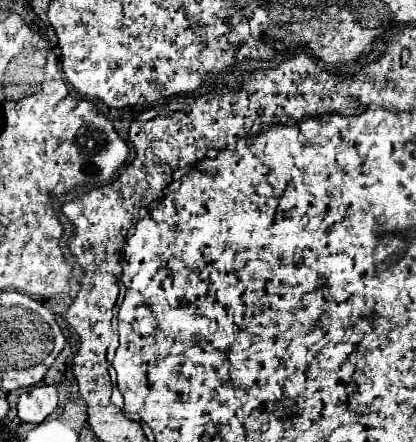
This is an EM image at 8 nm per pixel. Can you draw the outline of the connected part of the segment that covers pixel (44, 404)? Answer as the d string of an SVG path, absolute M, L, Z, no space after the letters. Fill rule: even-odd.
M37 386L23 392L17 402L19 418L23 422L41 424L57 408L57 390L53 386Z

